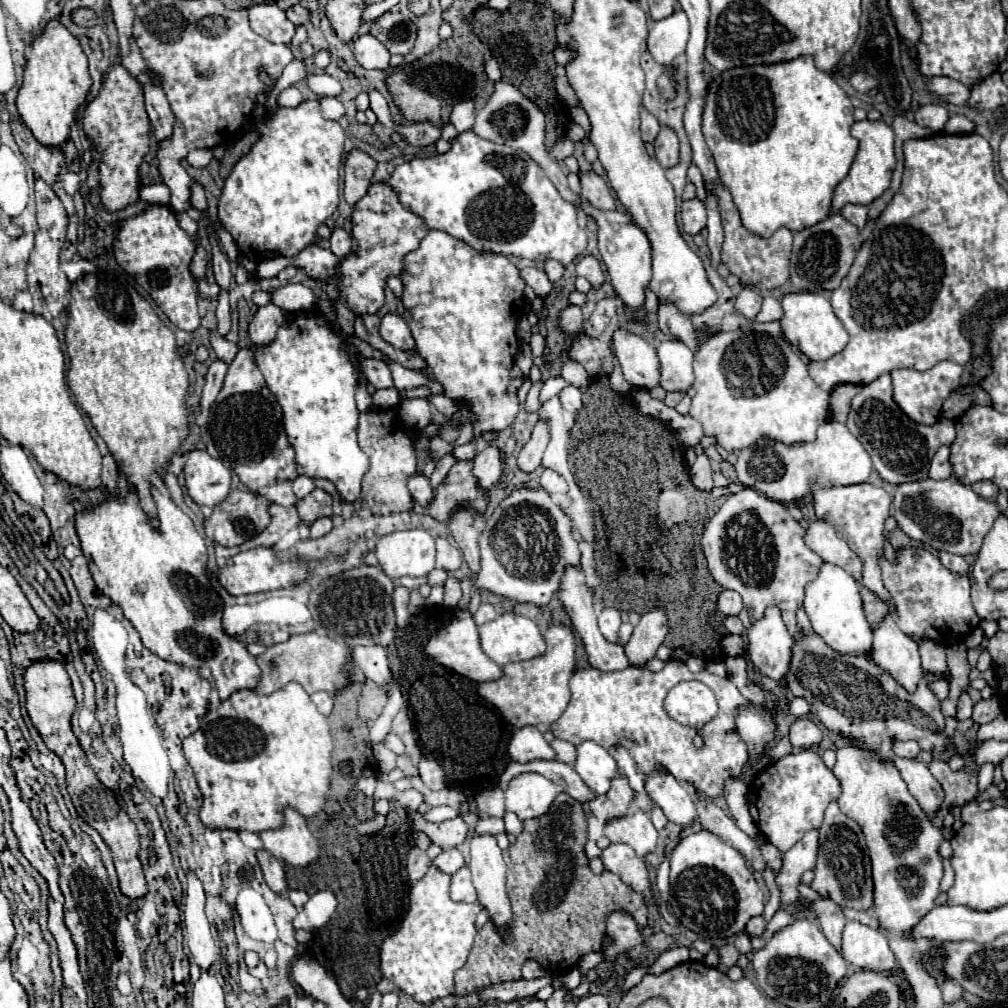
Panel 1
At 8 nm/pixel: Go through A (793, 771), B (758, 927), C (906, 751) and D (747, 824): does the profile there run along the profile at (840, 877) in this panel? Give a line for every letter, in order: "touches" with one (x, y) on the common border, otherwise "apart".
A: touches (824, 812)
B: apart
C: apart
D: apart

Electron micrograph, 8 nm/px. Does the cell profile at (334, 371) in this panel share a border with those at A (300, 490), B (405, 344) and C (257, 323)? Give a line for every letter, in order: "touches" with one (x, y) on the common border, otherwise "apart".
A: touches (307, 476)
B: apart
C: touches (274, 336)

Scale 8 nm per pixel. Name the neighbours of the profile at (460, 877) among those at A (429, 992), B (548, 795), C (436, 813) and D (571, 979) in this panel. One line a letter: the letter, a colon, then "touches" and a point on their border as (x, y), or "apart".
A: touches (454, 900)
B: apart
C: apart
D: apart

